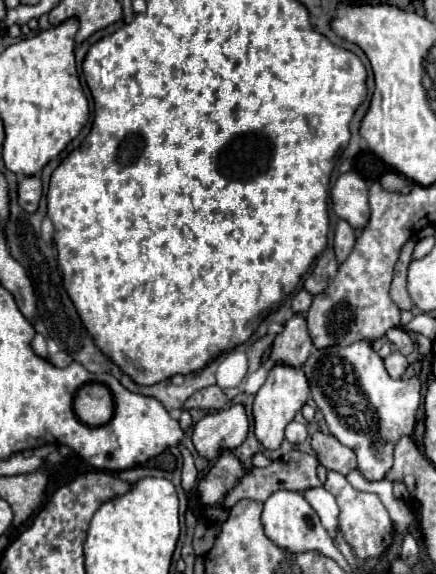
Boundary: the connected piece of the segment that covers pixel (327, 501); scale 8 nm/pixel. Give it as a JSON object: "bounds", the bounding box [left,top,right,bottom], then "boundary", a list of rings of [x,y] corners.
{"bounds":[301,486,339,536],"boundary":[[[319,486],[319,488],[307,488],[307,490],[301,492],[301,496],[319,514],[321,524],[325,526],[325,530],[331,536],[335,536],[335,530],[337,530],[337,514],[339,514],[339,508],[335,504],[335,498],[323,486]]]}

